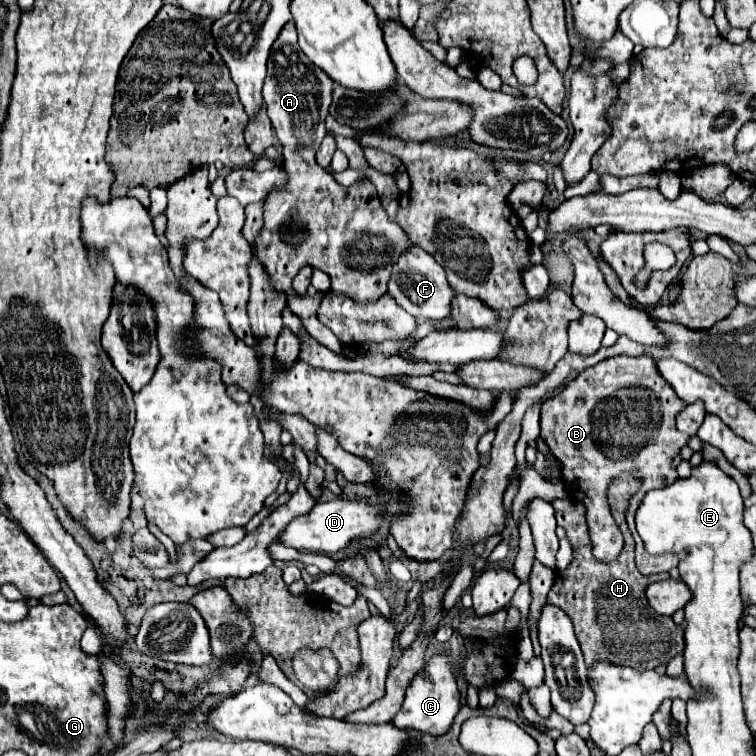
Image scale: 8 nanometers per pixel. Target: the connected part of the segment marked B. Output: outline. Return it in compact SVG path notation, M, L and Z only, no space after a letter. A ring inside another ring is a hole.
M617 356L607 358L593 368L583 370L557 398L547 400L541 406L541 438L547 442L551 454L561 464L563 472L563 484L571 498L581 500L581 492L607 492L613 478L621 476L623 472L633 472L637 478L641 478L639 492L631 498L629 510L627 510L627 526L635 538L635 554L637 554L637 570L645 576L657 574L657 572L669 572L671 568L677 568L679 558L675 554L661 554L651 556L635 530L635 512L641 504L641 498L653 490L653 488L665 488L677 480L677 472L673 468L673 458L679 454L683 446L687 446L689 436L683 432L677 432L675 428L675 416L685 408L685 402L675 394L675 390L661 378L657 364L649 356Z

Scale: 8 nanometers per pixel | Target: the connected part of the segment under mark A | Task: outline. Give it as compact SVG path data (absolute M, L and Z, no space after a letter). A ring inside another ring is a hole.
M289 22L271 48L263 84L267 114L283 146L283 166L289 172L289 188L267 196L261 236L255 238L255 256L269 274L273 290L285 296L295 294L291 286L295 274L303 266L311 266L331 278L333 292L345 292L357 302L373 300L387 292L393 264L413 242L405 230L391 224L369 180L343 188L315 162L315 150L327 134L325 118L329 114L331 94L333 80L301 52L295 24ZM359 238L369 238L369 254L351 252L351 244Z

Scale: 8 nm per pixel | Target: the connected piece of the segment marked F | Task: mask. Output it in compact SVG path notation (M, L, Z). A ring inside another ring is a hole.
M413 246L409 248L409 252L405 254L411 254L411 272L407 274L393 274L391 282L389 282L389 294L397 300L397 304L401 308L405 308L405 312L409 312L411 316L415 316L417 320L443 320L445 316L451 314L451 300L453 300L453 290L451 286L447 284L447 278L445 278L445 270L441 264L437 264L437 260L433 256L429 256L425 250L421 250L419 246Z

